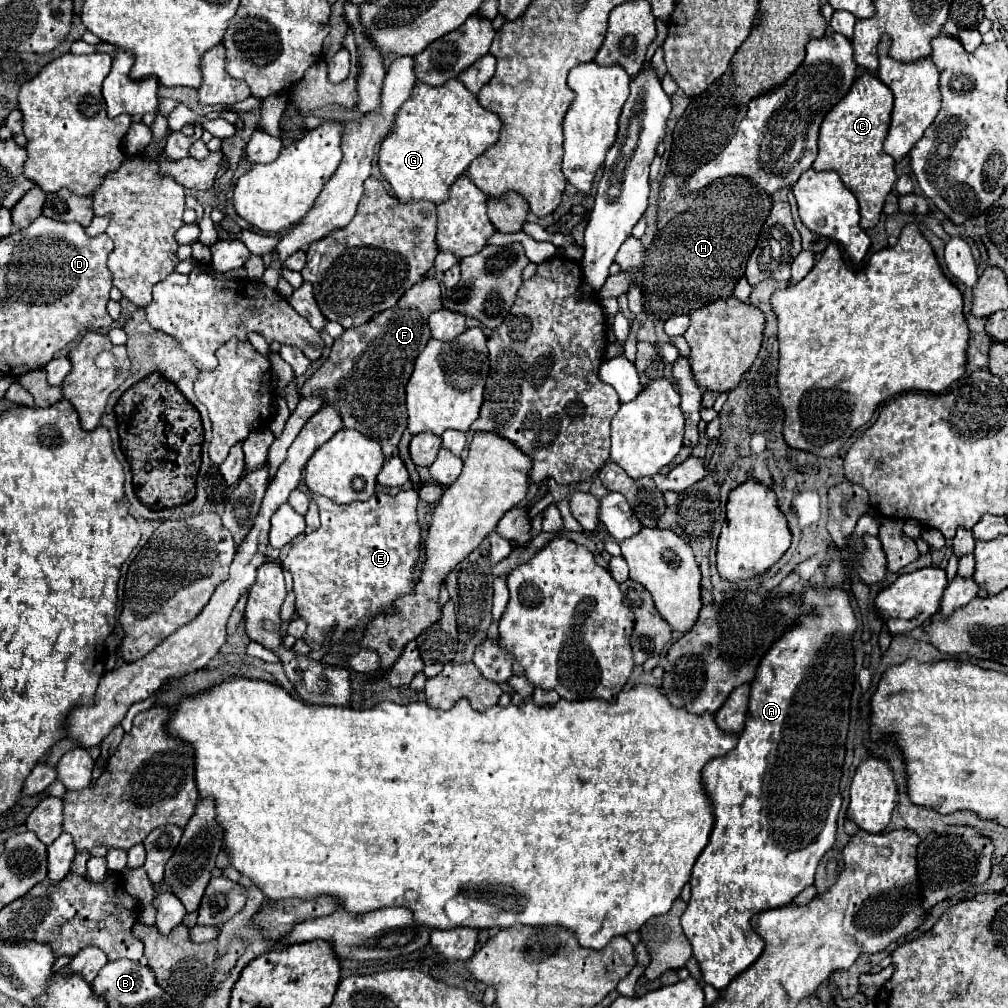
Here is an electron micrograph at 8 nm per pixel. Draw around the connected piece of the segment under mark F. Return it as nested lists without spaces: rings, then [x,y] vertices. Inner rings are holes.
[[[422,276],[420,282],[416,282],[394,308],[374,316],[374,320],[366,322],[364,326],[348,328],[334,342],[328,360],[306,380],[302,394],[308,396],[312,392],[322,392],[326,396],[324,404],[334,404],[338,408],[344,420],[344,428],[356,428],[364,436],[370,436],[372,440],[380,442],[386,456],[392,456],[392,452],[398,448],[402,432],[406,430],[406,380],[410,378],[410,370],[414,368],[414,358],[426,346],[426,340],[430,340],[428,316],[440,308],[440,282],[432,276]]]

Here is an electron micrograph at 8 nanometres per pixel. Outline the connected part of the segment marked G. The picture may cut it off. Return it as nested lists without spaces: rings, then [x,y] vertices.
[[[452,78],[442,86],[418,82],[380,146],[380,172],[400,202],[446,202],[454,180],[468,170],[474,158],[498,142],[500,128],[500,116],[482,108],[460,80]]]

